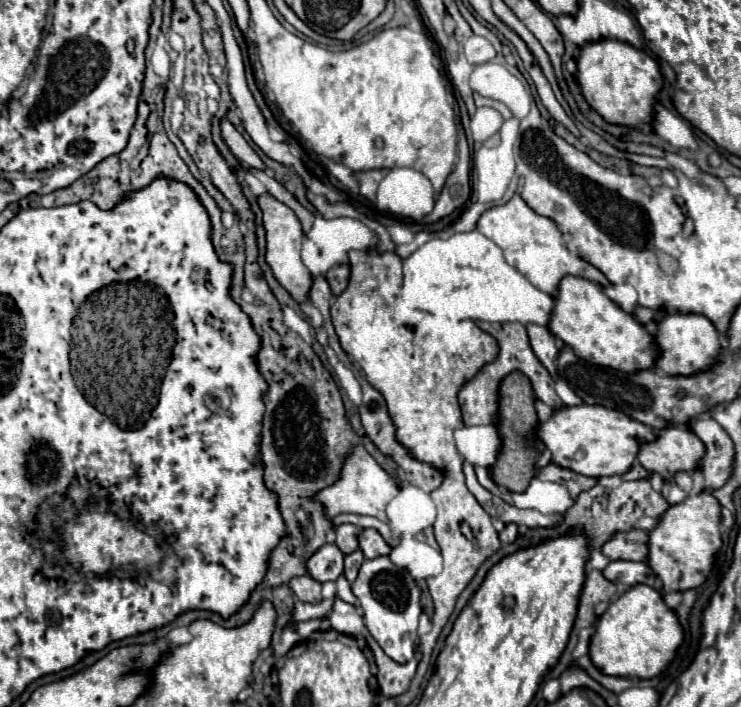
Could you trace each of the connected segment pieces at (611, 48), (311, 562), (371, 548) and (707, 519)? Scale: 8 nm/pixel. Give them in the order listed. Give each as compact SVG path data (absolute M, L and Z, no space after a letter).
M602 38L580 48L576 58L578 84L584 100L610 124L640 128L652 122L654 96L662 88L662 74L658 64L640 48L628 42Z
M324 544L306 560L306 572L318 582L334 582L344 572L342 560L344 554L338 550L336 544Z
M362 530L360 532L360 550L364 552L366 558L378 558L382 554L390 552L390 546L382 540L382 536L376 530Z
M700 492L696 496L688 496L684 502L670 506L664 516L660 516L658 524L648 532L648 566L656 572L662 582L664 592L684 592L700 586L710 574L714 554L722 546L720 540L720 504L710 492Z

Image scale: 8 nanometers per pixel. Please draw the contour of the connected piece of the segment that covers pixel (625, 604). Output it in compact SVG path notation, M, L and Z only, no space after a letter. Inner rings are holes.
M636 584L614 600L600 616L590 640L590 658L594 666L608 676L654 678L674 658L680 642L682 628L676 614L666 608L660 592L646 584Z

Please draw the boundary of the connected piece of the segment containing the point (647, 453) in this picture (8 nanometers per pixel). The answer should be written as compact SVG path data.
M674 424L658 430L656 438L638 450L640 464L648 472L658 472L664 480L672 480L680 470L696 470L702 456L702 440L692 430Z

